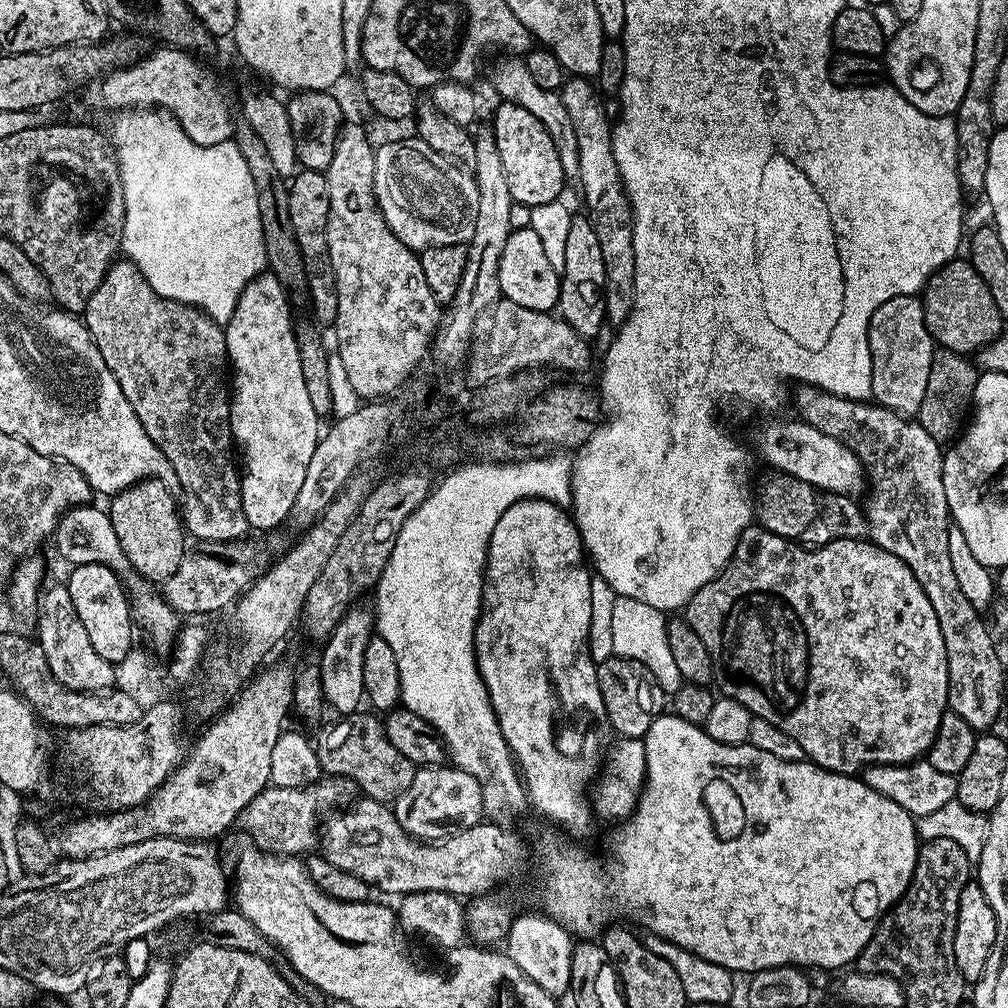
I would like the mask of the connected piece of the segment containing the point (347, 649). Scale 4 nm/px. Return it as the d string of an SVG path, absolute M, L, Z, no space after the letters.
M353 606L338 622L331 636L323 641L324 653L318 656L321 672L321 688L325 705L329 709L337 708L340 714L348 714L361 703L365 703L364 695L364 651L368 641L374 635L374 612L371 607Z

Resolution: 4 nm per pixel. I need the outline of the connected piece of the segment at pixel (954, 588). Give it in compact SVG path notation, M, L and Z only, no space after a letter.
M807 386L797 387L795 392L796 408L800 411L797 412L799 419L818 430L822 430L822 434L830 434L835 440L841 440L860 459L860 464L866 473L867 483L870 485L870 491L867 493L867 496L869 496L868 504L866 503L866 515L868 517L868 536L871 543L876 544L879 548L886 550L890 554L894 554L912 571L914 578L918 578L922 590L926 590L926 598L930 598L930 606L934 606L934 614L938 614L938 622L942 626L942 638L946 642L946 658L948 659L948 707L950 711L958 714L958 718L966 721L971 728L977 730L991 729L988 727L999 718L1000 711L1004 708L1004 664L1000 661L999 654L996 653L996 644L992 641L993 633L990 631L989 625L985 621L985 625L980 621L981 613L969 602L966 594L962 594L962 590L958 590L958 577L954 575L954 570L950 563L950 549L948 544L950 517L948 514L948 503L946 502L946 486L942 482L942 470L944 469L944 452L942 451L942 446L934 438L930 438L930 434L926 434L924 427L915 419L902 416L899 412L891 412L889 408L882 408L875 402L844 400L841 396L831 396L829 392L823 392L820 388L809 388Z

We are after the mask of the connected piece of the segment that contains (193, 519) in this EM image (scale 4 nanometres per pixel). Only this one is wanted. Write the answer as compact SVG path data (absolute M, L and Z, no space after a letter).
M127 258L117 259L108 267L106 278L102 278L98 290L94 290L94 294L90 294L90 298L86 302L82 319L84 325L88 328L88 333L92 336L92 340L98 346L98 354L102 354L102 359L106 361L106 366L110 366L110 374L114 374L114 378L118 378L118 386L122 386L122 394L126 394L130 406L134 406L134 414L138 414L138 422L142 422L146 434L150 434L150 438L158 446L158 450L162 450L162 454L166 456L170 466L174 468L174 474L180 483L179 491L181 493L184 492L184 500L182 496L182 523L187 535L189 537L197 536L197 541L200 542L209 540L226 542L227 540L239 540L247 537L250 532L250 526L246 522L246 514L242 510L244 490L240 488L241 473L238 471L237 465L236 468L232 465L234 437L232 423L230 422L230 414L232 413L230 403L230 365L224 328L213 322L199 308L192 308L188 304L179 304L173 300L162 299L152 289L150 282L146 282L146 278L138 270L138 266L134 266L132 261Z

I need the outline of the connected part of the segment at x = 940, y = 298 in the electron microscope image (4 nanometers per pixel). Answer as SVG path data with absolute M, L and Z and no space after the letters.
M964 258L951 260L934 273L924 285L922 293L924 321L933 341L941 348L961 354L976 354L999 338L1005 331L1006 321L994 303L986 282L978 278L978 270Z

